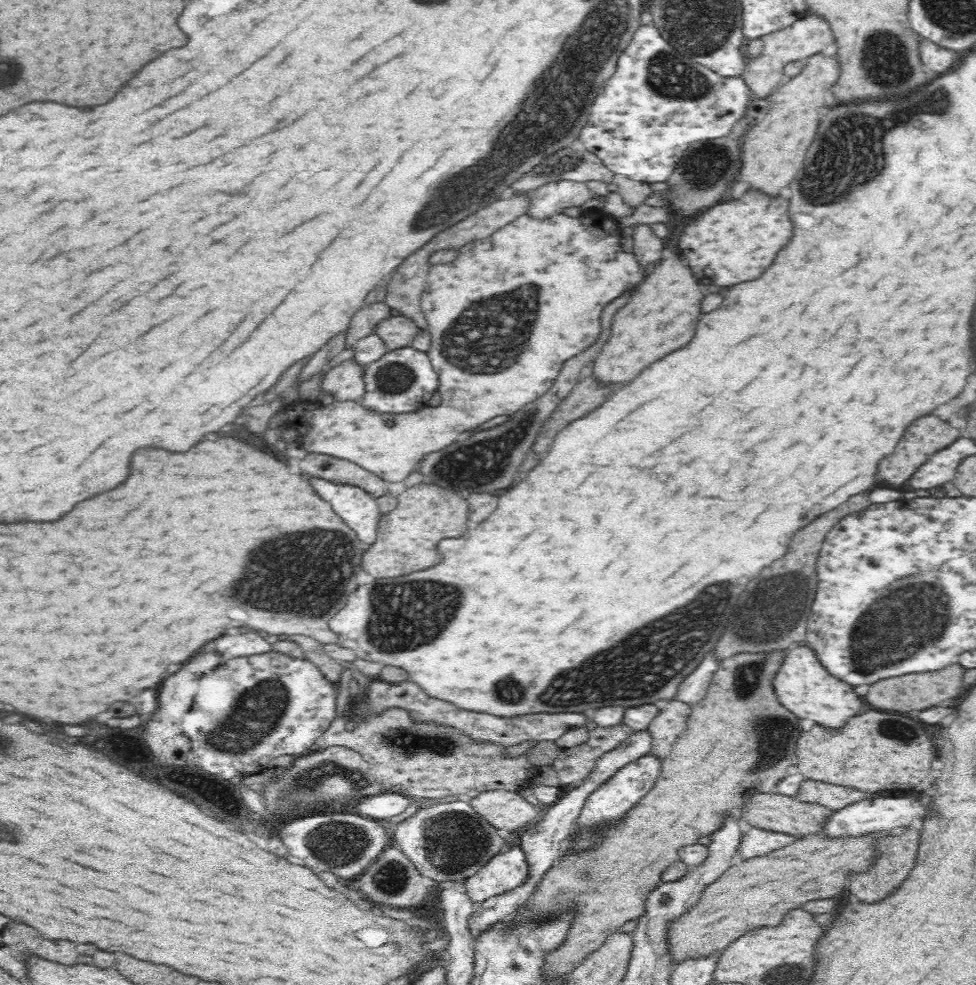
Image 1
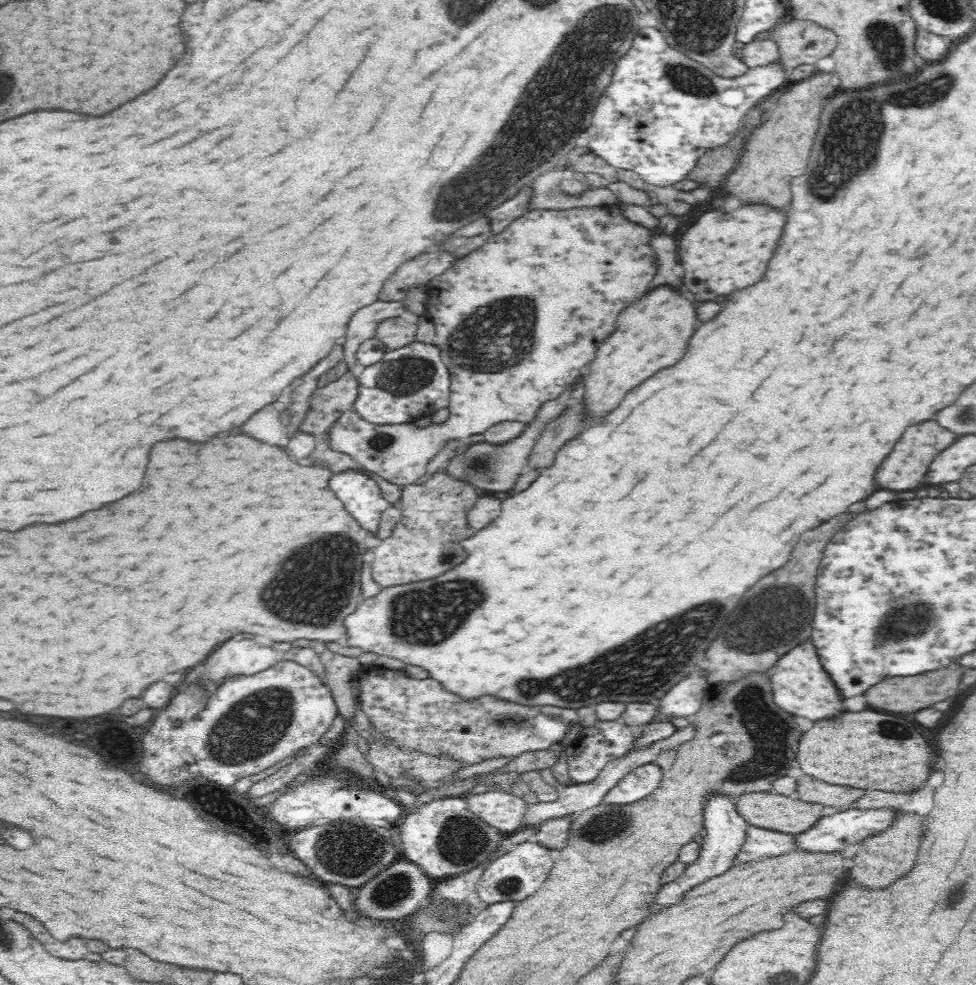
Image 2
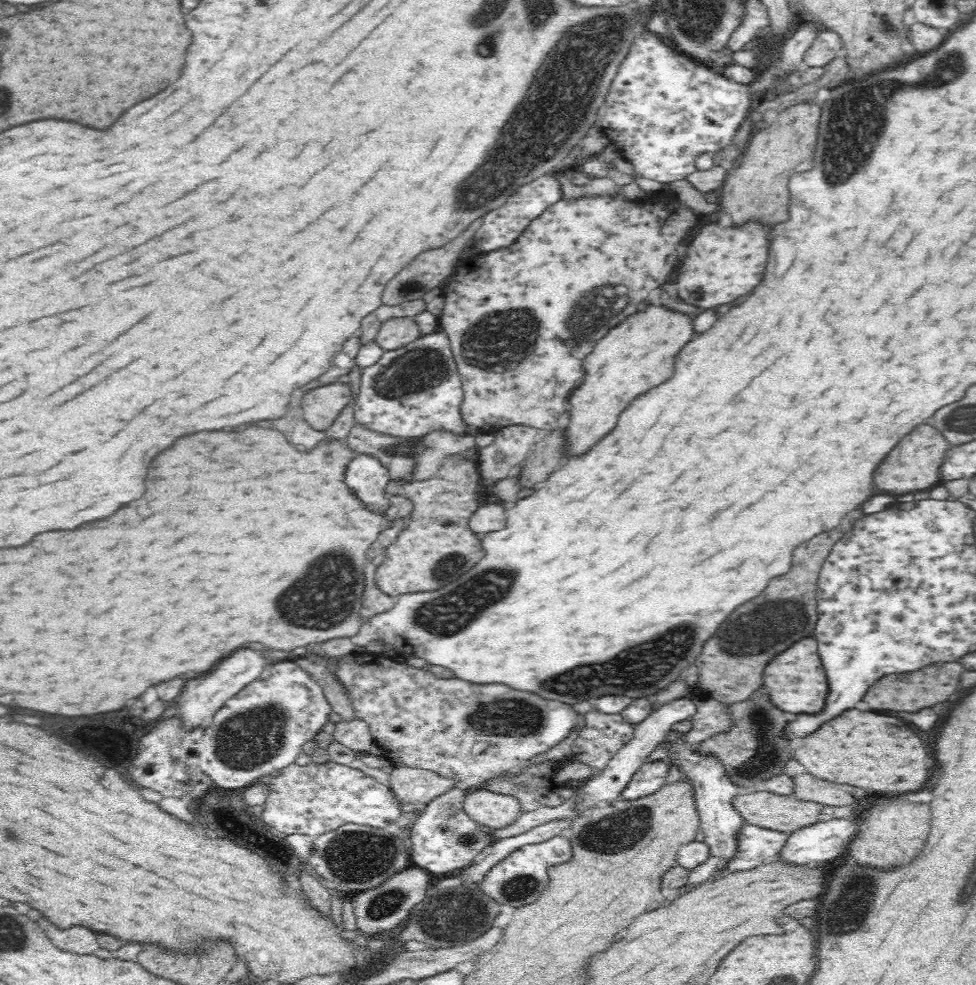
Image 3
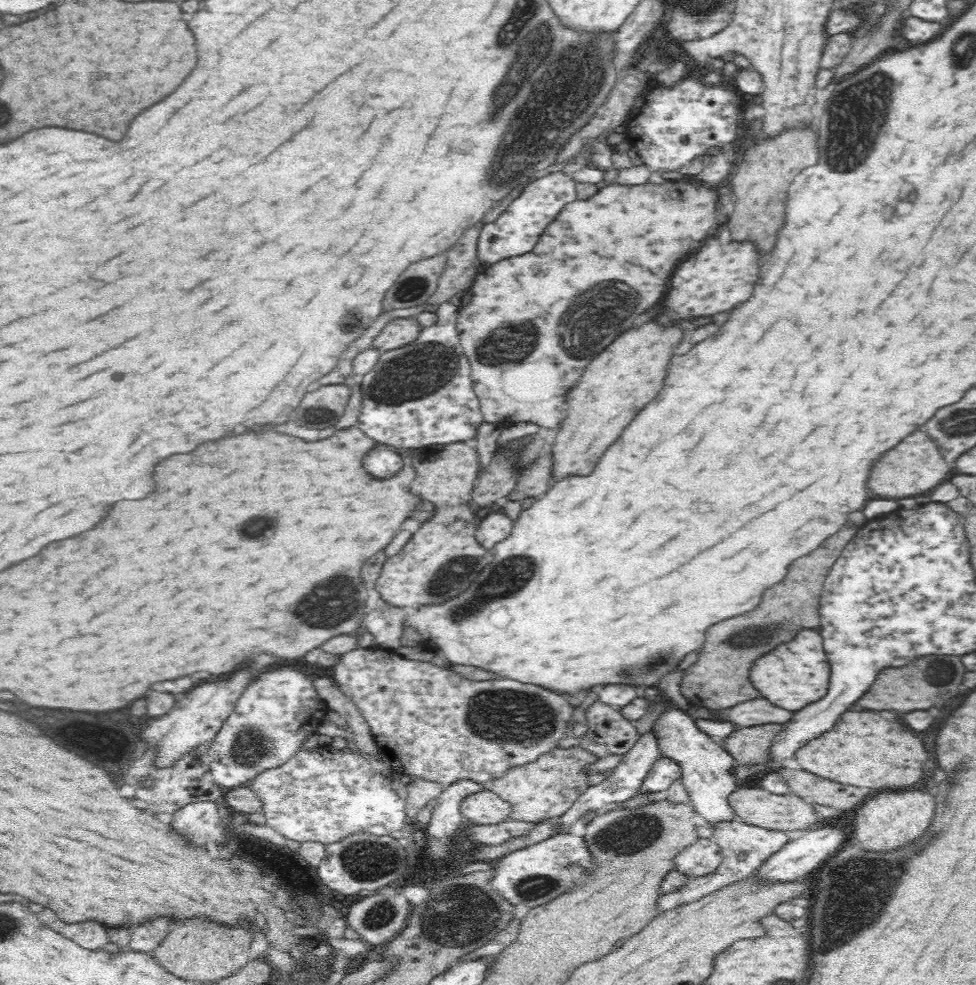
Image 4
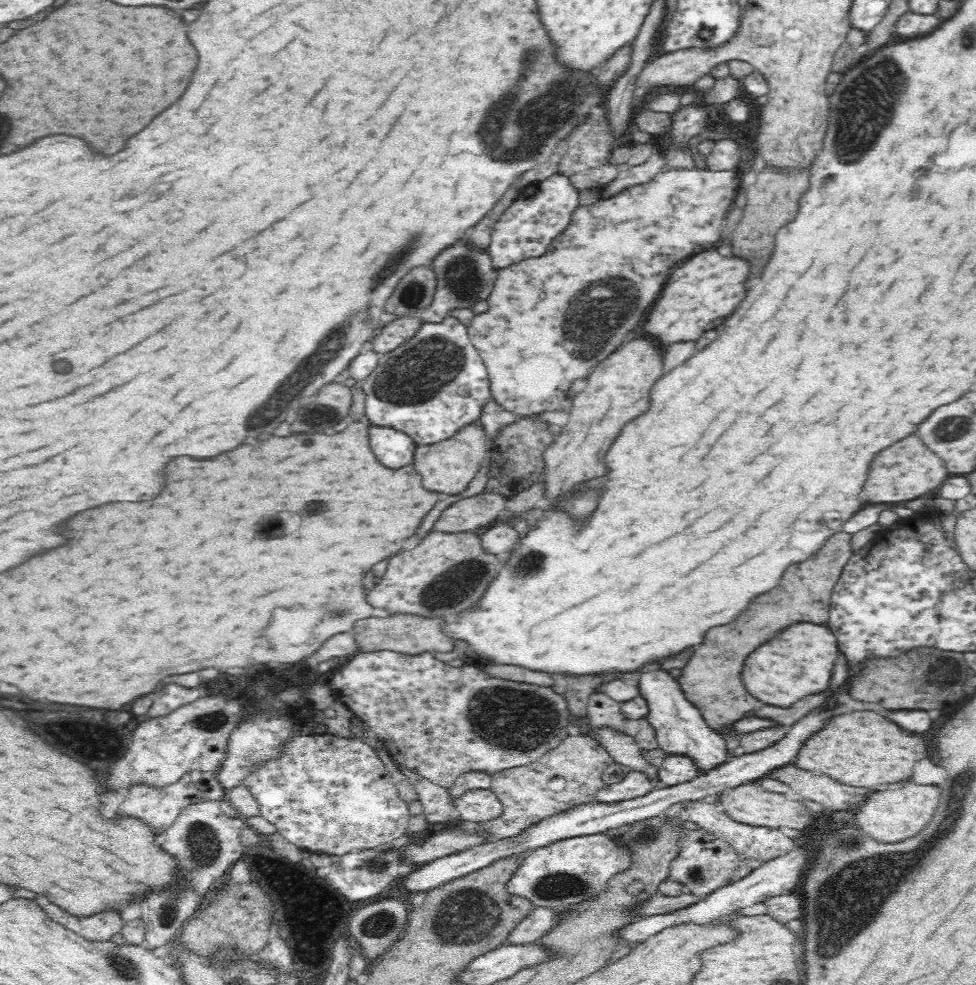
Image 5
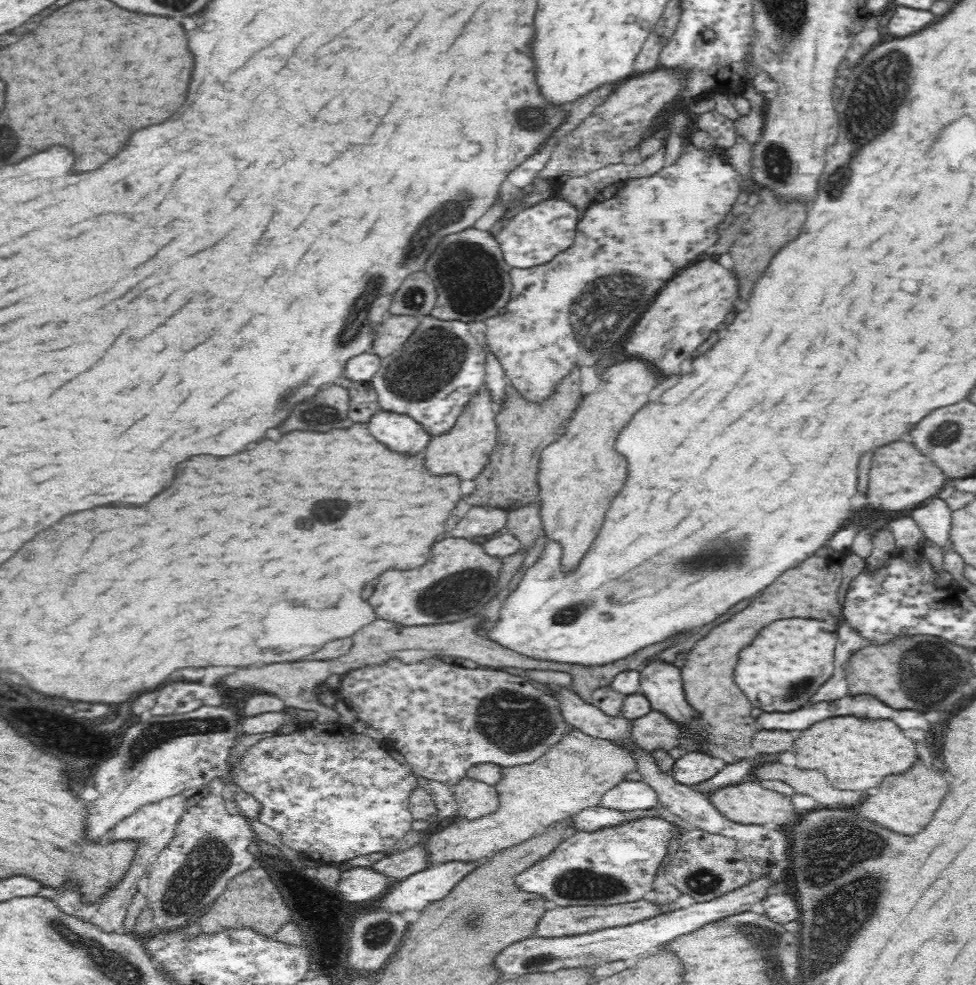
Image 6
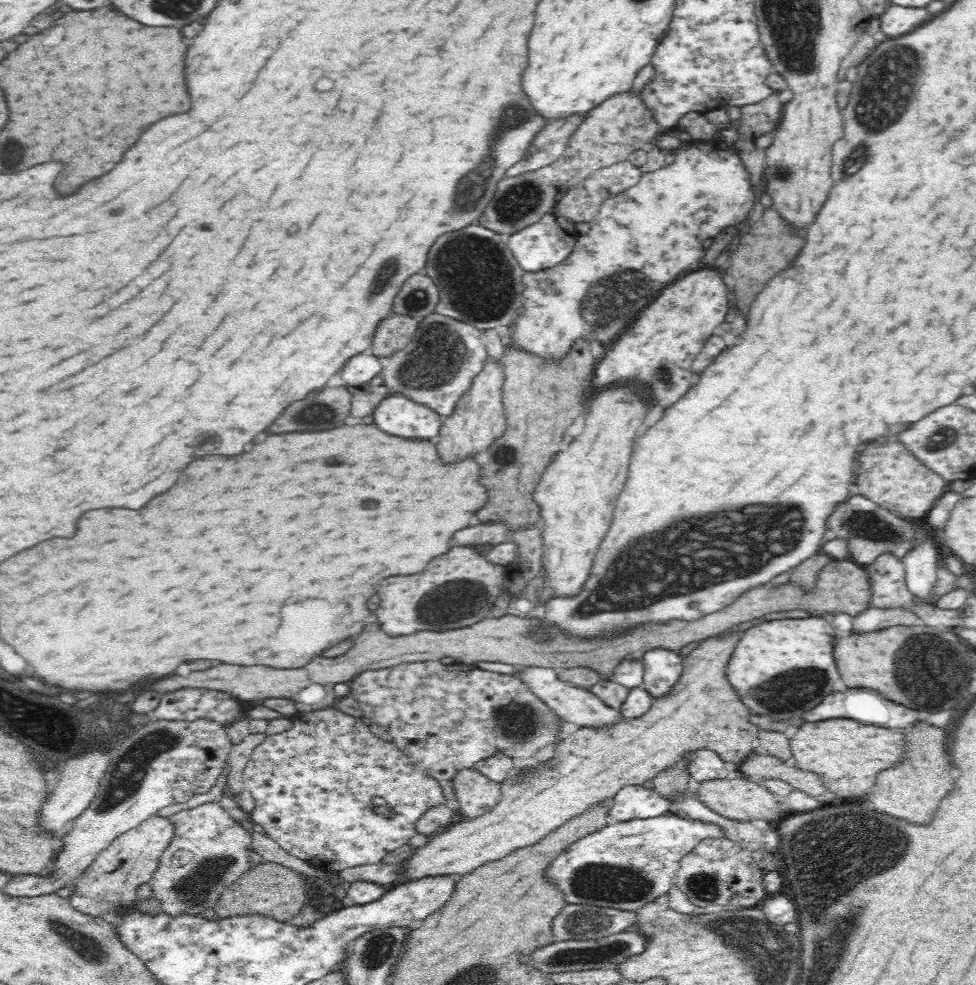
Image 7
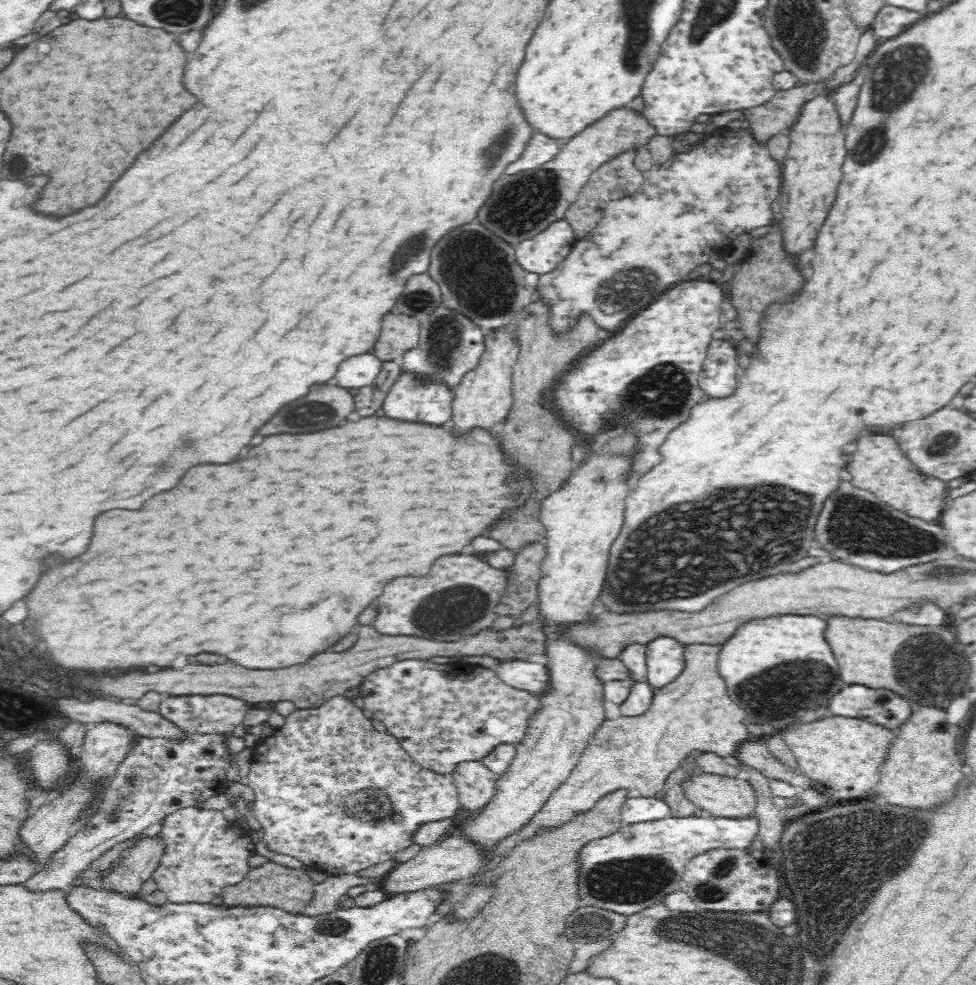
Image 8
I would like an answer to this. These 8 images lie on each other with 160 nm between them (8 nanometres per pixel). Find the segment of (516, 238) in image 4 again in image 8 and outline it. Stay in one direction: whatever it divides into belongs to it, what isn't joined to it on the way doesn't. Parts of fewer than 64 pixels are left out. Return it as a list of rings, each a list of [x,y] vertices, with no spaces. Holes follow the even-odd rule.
[[[562,218],[551,222],[532,238],[517,242],[515,257],[524,270],[541,275],[554,270],[576,241],[570,223]]]

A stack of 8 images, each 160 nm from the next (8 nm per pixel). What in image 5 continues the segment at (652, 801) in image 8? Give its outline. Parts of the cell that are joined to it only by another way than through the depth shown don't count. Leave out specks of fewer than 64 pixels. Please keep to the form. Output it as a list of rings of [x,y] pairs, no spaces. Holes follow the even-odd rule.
[[[631,770],[626,777],[614,785],[604,785],[593,794],[593,800],[603,803],[620,802],[642,796],[653,788],[653,782],[644,771]]]

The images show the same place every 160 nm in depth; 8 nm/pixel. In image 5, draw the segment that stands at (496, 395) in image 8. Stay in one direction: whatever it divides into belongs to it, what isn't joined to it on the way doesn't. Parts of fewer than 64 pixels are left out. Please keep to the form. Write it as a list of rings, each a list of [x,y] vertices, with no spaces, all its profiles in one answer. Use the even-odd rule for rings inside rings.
[[[476,423],[468,424],[448,440],[426,446],[417,445],[414,449],[412,468],[422,476],[422,488],[428,492],[438,492],[456,496],[468,488],[476,471],[489,459],[491,447],[487,438]]]

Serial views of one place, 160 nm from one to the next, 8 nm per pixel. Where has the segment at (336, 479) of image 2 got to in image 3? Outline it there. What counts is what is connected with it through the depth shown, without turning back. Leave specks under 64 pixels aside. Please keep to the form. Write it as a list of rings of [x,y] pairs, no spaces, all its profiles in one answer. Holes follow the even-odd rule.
[[[364,454],[356,456],[344,472],[344,484],[352,490],[356,500],[374,514],[384,514],[390,506],[386,500],[386,485],[390,481],[388,472],[380,466],[378,460]]]

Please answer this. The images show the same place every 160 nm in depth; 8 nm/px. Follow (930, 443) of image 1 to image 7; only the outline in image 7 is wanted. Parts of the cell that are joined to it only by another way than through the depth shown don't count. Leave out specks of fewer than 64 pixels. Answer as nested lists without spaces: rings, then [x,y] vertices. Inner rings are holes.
[[[872,442],[860,454],[858,470],[858,490],[864,498],[876,502],[878,506],[894,512],[904,519],[921,521],[922,517],[933,507],[934,500],[948,488],[949,482],[944,477],[934,474],[914,458],[905,446],[898,442]],[[872,446],[872,448],[870,448]]]

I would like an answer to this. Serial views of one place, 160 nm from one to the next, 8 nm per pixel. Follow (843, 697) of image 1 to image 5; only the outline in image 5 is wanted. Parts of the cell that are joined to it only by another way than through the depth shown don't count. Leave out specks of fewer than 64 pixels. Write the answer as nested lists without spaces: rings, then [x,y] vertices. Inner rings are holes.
[[[794,624],[788,632],[782,632],[772,640],[772,644],[764,644],[764,648],[752,652],[744,664],[744,682],[760,700],[788,708],[806,696],[816,696],[828,690],[834,664],[836,640],[832,640],[832,634],[816,624]]]

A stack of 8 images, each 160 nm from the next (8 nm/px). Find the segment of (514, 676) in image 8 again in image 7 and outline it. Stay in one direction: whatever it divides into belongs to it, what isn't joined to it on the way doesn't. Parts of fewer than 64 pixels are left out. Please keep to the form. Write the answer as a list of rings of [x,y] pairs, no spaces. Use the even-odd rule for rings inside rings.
[[[527,667],[526,672],[517,672],[530,691],[542,699],[564,722],[572,722],[580,728],[610,728],[624,718],[619,709],[606,706],[598,697],[590,693],[588,688],[583,689],[562,682],[556,675],[555,669]]]

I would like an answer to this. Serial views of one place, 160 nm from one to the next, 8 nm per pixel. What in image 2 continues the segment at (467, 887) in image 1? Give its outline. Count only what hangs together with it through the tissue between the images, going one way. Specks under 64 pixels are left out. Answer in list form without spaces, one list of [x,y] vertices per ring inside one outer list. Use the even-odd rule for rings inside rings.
[[[532,840],[516,844],[513,851],[502,853],[485,865],[485,869],[482,870],[479,881],[476,883],[476,892],[480,902],[484,905],[509,900],[518,902],[524,897],[530,896],[544,882],[554,859],[554,854]]]

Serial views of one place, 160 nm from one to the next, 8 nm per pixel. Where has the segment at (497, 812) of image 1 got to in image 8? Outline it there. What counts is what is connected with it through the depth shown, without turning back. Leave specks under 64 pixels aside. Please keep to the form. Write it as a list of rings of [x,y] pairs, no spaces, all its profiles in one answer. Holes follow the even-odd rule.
[[[480,761],[459,763],[451,774],[459,801],[472,815],[482,812],[496,794],[500,775],[494,774]]]

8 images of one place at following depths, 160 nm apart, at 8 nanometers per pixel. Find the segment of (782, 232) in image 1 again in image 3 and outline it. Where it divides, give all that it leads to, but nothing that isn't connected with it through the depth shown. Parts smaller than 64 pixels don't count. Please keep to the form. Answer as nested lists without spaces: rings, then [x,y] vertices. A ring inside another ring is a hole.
[[[748,220],[740,226],[722,228],[716,222],[710,222],[698,230],[692,238],[686,258],[678,268],[678,294],[696,306],[708,308],[714,304],[726,304],[738,298],[740,294],[750,292],[760,284],[768,260],[772,228],[758,220]],[[692,294],[712,294],[712,296],[690,296]]]

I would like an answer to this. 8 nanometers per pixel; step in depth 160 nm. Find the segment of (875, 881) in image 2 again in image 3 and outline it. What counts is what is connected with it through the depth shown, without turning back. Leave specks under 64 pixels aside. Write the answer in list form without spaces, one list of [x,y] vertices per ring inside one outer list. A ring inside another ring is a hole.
[[[904,799],[857,814],[863,828],[849,844],[848,852],[852,862],[862,868],[874,868],[874,870],[896,870],[910,864],[910,860],[916,858],[918,852],[922,850],[924,840],[928,836],[928,824],[930,824],[928,808],[929,806],[924,804],[906,802]]]

